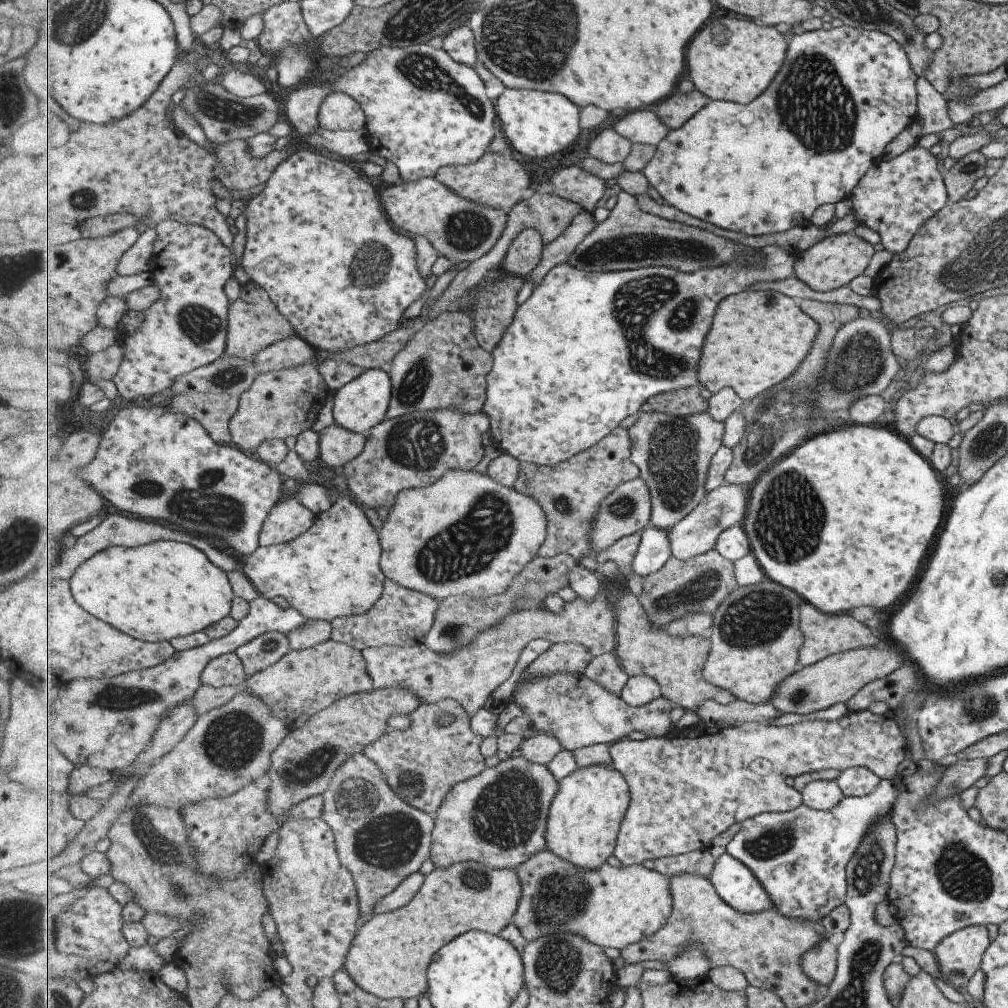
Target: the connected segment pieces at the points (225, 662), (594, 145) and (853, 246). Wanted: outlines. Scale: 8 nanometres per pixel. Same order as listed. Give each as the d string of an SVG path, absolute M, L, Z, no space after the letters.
M236 652L213 658L201 674L201 684L213 688L224 686L242 687L249 679L244 662Z
M614 127L601 131L588 146L588 152L592 157L600 160L606 165L622 163L629 152L631 152L632 142L619 134Z
M853 233L830 235L799 253L795 276L815 292L833 290L861 275L873 253L872 244L864 242Z

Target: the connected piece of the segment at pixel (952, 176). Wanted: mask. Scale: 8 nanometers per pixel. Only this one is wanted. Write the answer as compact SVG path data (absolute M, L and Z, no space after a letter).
M979 151L968 152L943 174L949 202L954 203L963 199L963 196L973 188L975 180L983 176L985 162L987 158Z

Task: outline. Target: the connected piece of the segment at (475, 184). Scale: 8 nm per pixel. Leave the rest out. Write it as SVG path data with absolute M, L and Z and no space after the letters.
M488 152L478 163L472 165L447 165L439 169L435 178L454 190L461 198L494 209L513 208L529 195L529 173L508 156Z

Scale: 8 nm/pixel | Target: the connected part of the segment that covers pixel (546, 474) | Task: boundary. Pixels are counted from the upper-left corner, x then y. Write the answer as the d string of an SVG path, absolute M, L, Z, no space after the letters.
M620 427L599 444L561 464L547 466L524 462L514 486L536 498L548 515L548 540L539 548L537 557L550 559L563 553L571 553L575 560L583 556L594 557L588 536L600 506L619 486L639 477L642 472L632 461L629 432Z

